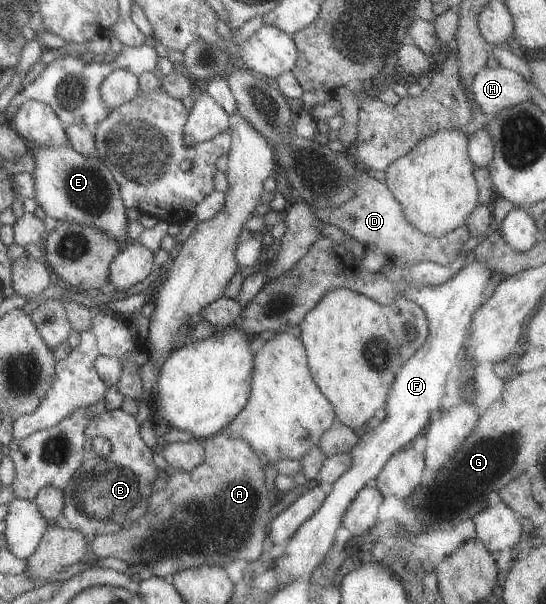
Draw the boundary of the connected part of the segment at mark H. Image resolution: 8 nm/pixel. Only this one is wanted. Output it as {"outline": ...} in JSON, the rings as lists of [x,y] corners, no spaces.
{"outline":[[[500,66],[485,67],[472,78],[467,95],[478,105],[482,114],[490,118],[504,111],[504,108],[530,101],[528,87],[529,83],[516,71]]]}

